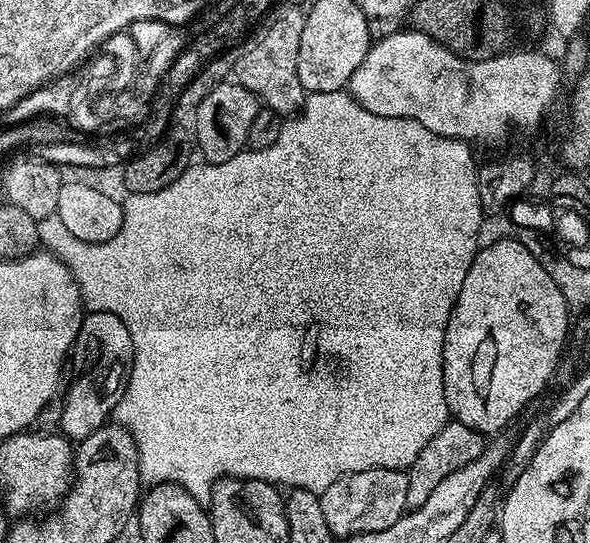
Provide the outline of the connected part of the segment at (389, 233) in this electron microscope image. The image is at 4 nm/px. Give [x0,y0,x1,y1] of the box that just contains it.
[39,90,486,505]

